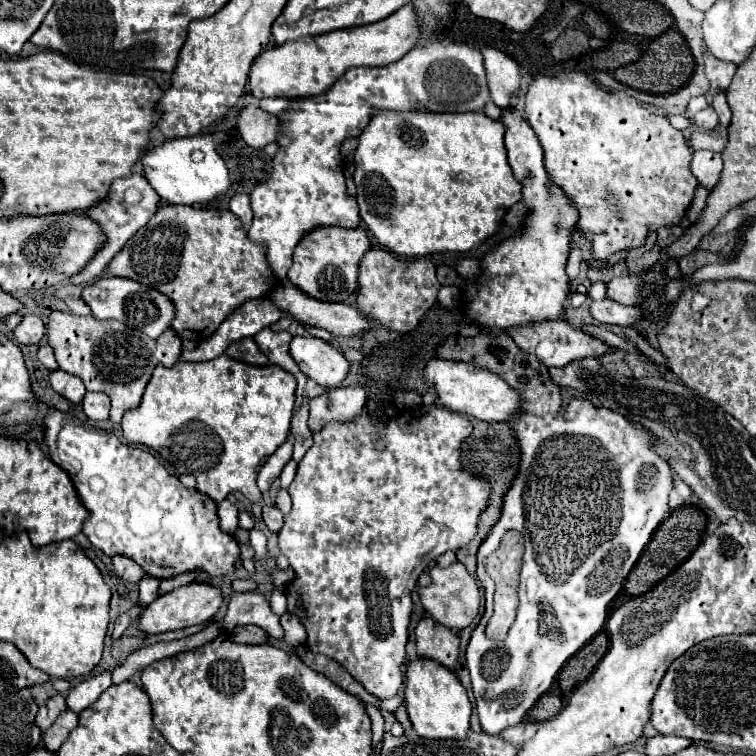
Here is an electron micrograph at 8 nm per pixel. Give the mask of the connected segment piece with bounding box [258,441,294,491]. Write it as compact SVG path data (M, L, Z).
M286 441L284 445L278 447L276 453L272 453L266 459L266 463L262 465L262 469L258 473L258 487L260 487L260 491L268 491L268 487L272 485L272 481L276 477L280 477L284 465L292 459L292 445L294 445L292 441Z

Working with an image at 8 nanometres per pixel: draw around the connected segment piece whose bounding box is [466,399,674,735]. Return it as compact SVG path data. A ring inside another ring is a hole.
M586 399L568 401L566 417L536 417L522 413L510 421L510 427L522 451L520 471L506 493L500 521L478 551L478 573L486 575L482 565L482 559L486 559L484 547L498 547L510 529L520 531L526 543L518 591L520 605L508 639L488 639L484 635L488 619L484 619L474 629L466 649L478 719L482 731L488 735L498 735L506 727L520 723L542 693L548 691L562 665L600 633L608 617L610 601L622 589L626 575L638 561L652 531L668 513L668 493L674 487L672 467L648 447L648 435L636 431L636 427L622 415L616 415L616 411L594 407Z

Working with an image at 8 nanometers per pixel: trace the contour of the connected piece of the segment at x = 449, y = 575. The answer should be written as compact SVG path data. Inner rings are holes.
M454 563L450 567L432 567L430 569L430 577L432 583L426 589L420 589L420 599L424 609L432 615L432 619L448 629L456 629L462 631L464 627L468 627L478 611L480 611L480 589L476 585L476 581L472 579L472 575L466 571L466 567L462 563Z

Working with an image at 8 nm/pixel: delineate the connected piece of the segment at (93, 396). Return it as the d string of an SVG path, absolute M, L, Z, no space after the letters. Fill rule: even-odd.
M88 391L82 401L84 413L92 421L106 421L110 415L110 399L104 393L92 393Z

